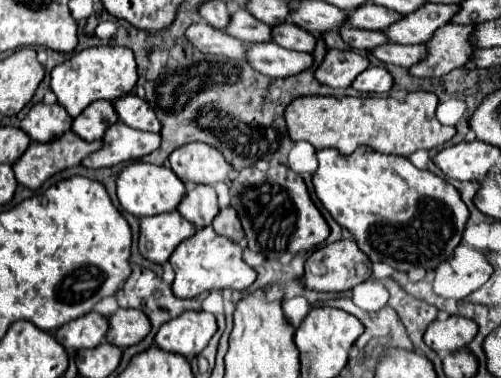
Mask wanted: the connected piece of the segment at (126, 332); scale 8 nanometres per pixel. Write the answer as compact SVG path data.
M118 309L108 317L108 323L110 329L106 333L106 339L120 349L140 343L150 331L150 321L146 319L146 315L134 309Z

